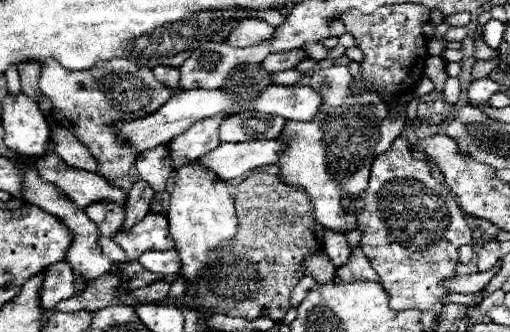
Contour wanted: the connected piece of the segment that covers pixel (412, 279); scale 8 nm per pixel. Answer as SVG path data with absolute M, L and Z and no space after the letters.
M396 138L396 140L394 140L394 144L390 146L390 150L386 150L386 152L384 152L384 154L380 154L380 156L376 156L376 160L374 160L374 164L372 164L370 186L368 186L368 190L364 192L364 204L366 204L364 212L358 216L358 228L360 228L360 232L362 232L360 248L362 248L362 252L366 254L366 258L370 260L372 268L378 272L380 282L382 282L384 290L386 290L386 292L388 292L388 296L390 296L390 308L394 308L394 310L408 310L408 308L416 308L416 310L419 310L420 312L431 311L433 314L438 316L441 313L442 306L444 306L444 298L450 294L450 292L442 286L442 282L444 282L444 280L450 280L450 278L454 278L454 276L456 276L458 248L460 248L460 246L464 246L464 244L470 244L470 242L472 242L472 230L470 230L470 226L468 226L468 222L466 222L466 218L464 218L464 214L462 214L460 206L456 204L456 200L454 200L452 192L446 188L446 184L440 184L438 180L434 180L434 178L432 178L430 168L428 168L428 162L424 162L424 160L416 160L416 158L412 156L412 150L410 150L408 140L404 140L404 138Z

